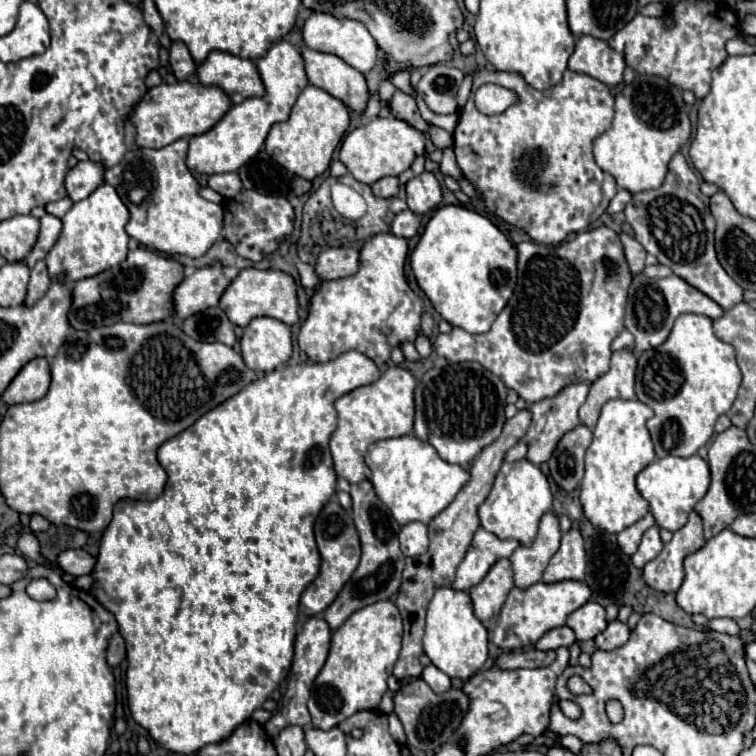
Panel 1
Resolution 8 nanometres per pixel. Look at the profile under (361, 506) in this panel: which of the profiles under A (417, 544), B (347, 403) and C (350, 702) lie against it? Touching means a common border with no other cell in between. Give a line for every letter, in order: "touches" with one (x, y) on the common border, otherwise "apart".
A: touches (399, 544)
B: touches (358, 482)
C: touches (358, 610)

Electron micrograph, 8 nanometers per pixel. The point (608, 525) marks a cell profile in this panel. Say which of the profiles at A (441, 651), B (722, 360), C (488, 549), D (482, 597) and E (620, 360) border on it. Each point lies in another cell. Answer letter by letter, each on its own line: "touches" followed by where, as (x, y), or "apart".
A: apart
B: touches (646, 422)
C: apart
D: apart
E: touches (606, 402)

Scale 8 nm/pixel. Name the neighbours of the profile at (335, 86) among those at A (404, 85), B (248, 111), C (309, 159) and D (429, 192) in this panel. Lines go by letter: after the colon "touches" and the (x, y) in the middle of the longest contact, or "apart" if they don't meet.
A: apart
B: touches (304, 65)
C: touches (331, 96)
D: apart

